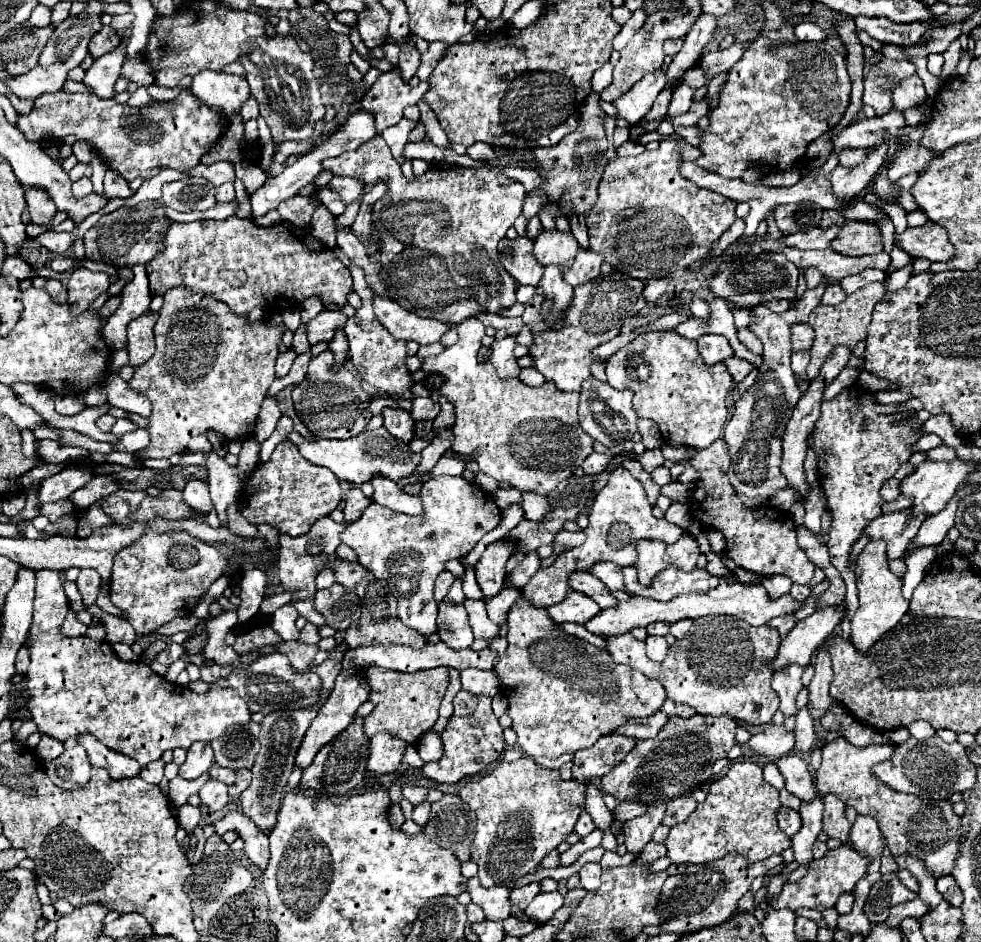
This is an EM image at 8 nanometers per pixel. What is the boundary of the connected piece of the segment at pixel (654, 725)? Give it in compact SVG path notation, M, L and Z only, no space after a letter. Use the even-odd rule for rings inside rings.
M658 711L656 715L650 715L646 719L630 719L624 727L618 727L614 733L628 735L630 739L648 739L648 737L656 737L666 721L668 715Z

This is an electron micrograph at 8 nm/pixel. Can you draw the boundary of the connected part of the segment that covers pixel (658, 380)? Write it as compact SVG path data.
M674 331L638 335L606 361L606 375L614 389L628 387L636 393L636 415L656 421L666 443L704 449L722 437L732 375L722 363L706 365L698 355L696 341L684 339Z

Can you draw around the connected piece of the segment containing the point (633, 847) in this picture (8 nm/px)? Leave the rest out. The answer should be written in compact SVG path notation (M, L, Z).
M654 801L654 803L650 803L650 811L646 815L630 819L626 823L626 827L624 827L626 843L624 845L630 853L642 853L646 843L652 841L652 833L662 823L664 811L666 811L666 803Z

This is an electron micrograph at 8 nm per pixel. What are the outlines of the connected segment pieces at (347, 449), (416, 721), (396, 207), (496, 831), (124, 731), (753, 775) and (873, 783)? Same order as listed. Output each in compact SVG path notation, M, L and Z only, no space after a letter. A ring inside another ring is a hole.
M380 427L376 431L364 431L356 437L342 439L342 441L322 439L322 437L318 437L316 441L308 441L302 435L298 435L296 431L292 431L288 435L288 441L292 441L310 463L328 467L338 479L354 483L354 485L366 483L374 475L384 475L384 477L390 477L392 481L396 481L400 477L410 475L420 463L420 453L412 453L404 441L398 441L384 427Z
M364 667L362 675L368 679L370 685L368 699L374 703L372 713L364 719L364 735L368 735L368 739L376 733L390 733L390 735L400 735L400 739L408 743L416 743L418 737L436 723L438 707L448 687L448 671L444 667L432 671L416 671L416 673Z
M376 135L356 151L324 159L322 167L338 177L360 179L360 183L364 183L366 187L372 187L380 181L388 185L384 197L372 207L372 227L380 231L380 279L384 279L388 297L400 307L420 317L434 317L444 323L460 323L462 319L476 317L480 313L500 315L504 309L516 303L516 281L508 275L508 271L504 271L502 263L498 261L496 247L506 231L514 225L516 217L522 213L526 195L522 183L508 179L500 171L466 169L448 163L434 163L422 177L408 181L380 135Z
M530 757L516 763L500 761L492 771L472 775L458 795L474 809L478 819L470 853L480 867L480 883L484 887L512 887L518 877L536 871L540 861L574 829L578 815L584 811L584 791L584 783L564 781L558 771L534 765Z
M40 569L36 571L36 599L34 599L34 619L26 637L26 649L30 653L30 669L26 673L28 681L28 709L38 725L40 733L46 733L58 741L66 741L78 733L90 733L106 747L120 751L136 759L142 767L150 761L162 757L166 749L184 747L188 749L194 741L218 739L228 727L244 725L250 721L250 711L244 699L230 687L210 683L206 693L194 693L188 687L166 681L154 673L144 661L126 663L116 657L108 641L92 641L88 637L64 639L58 631L68 611L68 599L64 595L62 583L56 571Z
M736 761L722 779L710 785L708 797L698 803L696 811L684 823L670 829L670 835L664 841L668 847L666 857L672 863L698 865L722 859L730 853L742 855L748 863L780 855L784 849L790 849L790 837L780 831L776 823L780 807L782 803L778 799L778 791L764 781L762 769L754 763Z
M844 737L834 739L822 747L822 765L816 773L816 789L818 793L836 795L844 805L854 807L858 815L870 815L878 821L880 833L884 835L884 845L892 851L892 855L914 855L924 863L924 867L936 877L952 875L952 867L956 863L958 847L962 843L960 817L952 811L952 803L920 799L908 793L900 793L886 783L880 783L876 775L872 775L872 767L880 761L886 761L894 755L896 745L868 745L854 747Z

